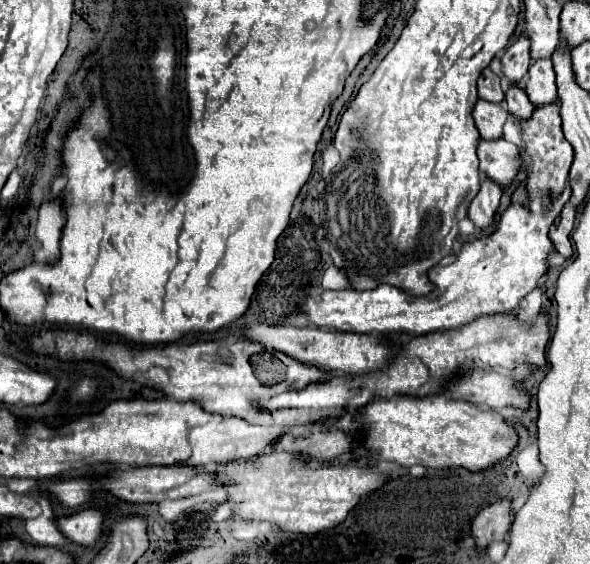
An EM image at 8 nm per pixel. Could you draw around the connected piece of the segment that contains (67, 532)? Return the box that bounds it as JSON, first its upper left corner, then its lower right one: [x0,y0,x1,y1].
[58,508,104,546]

